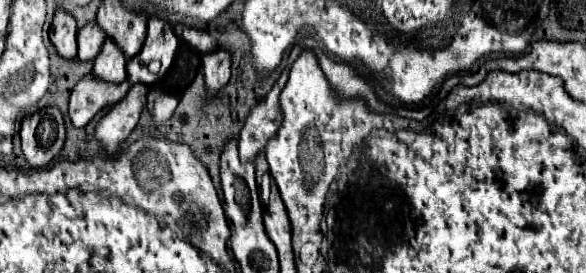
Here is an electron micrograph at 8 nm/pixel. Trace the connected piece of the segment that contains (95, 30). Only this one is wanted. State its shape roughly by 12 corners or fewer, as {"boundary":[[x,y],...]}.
{"boundary":[[98,24],[78,30],[78,60],[98,56],[106,34]]}

